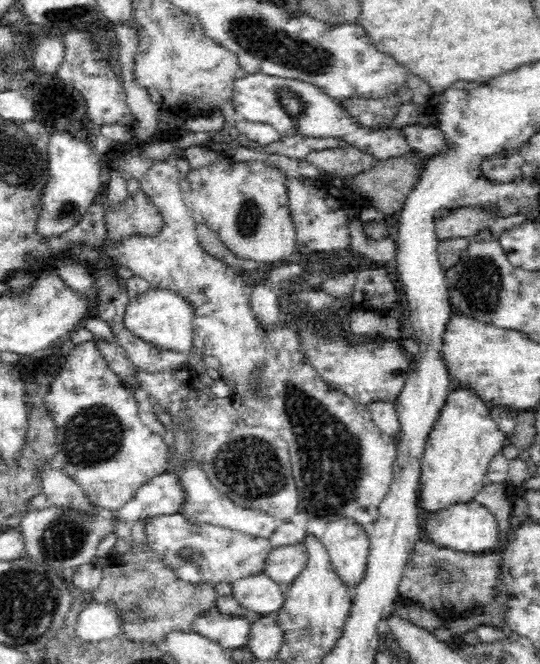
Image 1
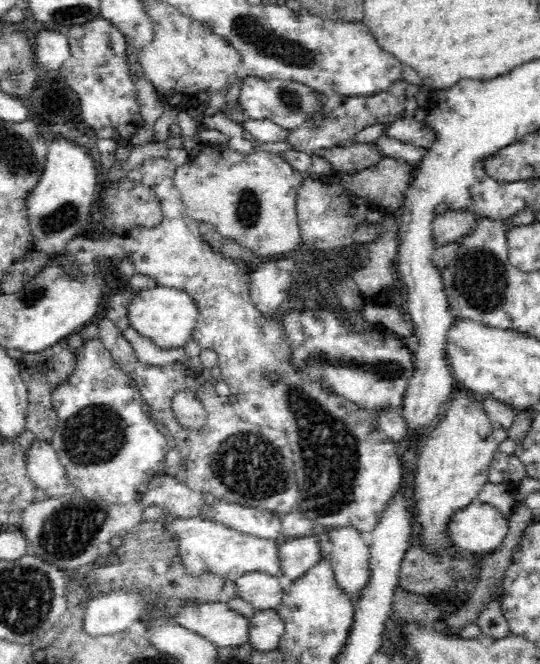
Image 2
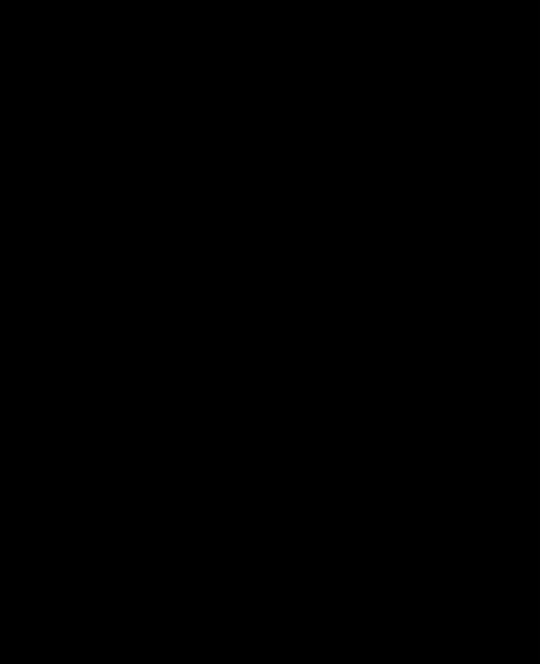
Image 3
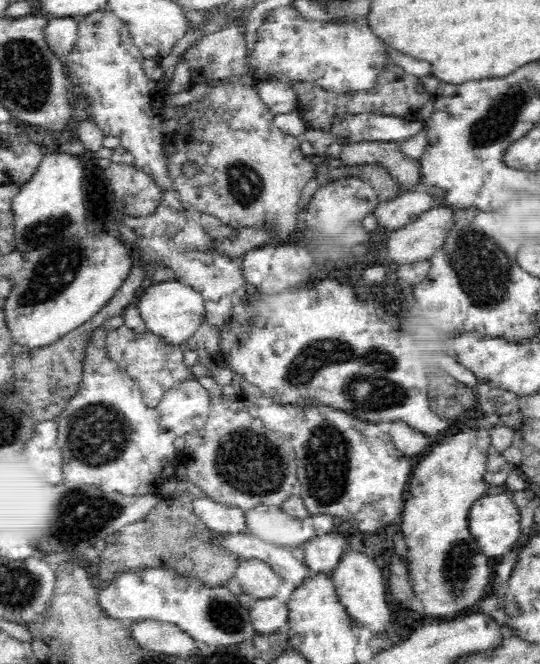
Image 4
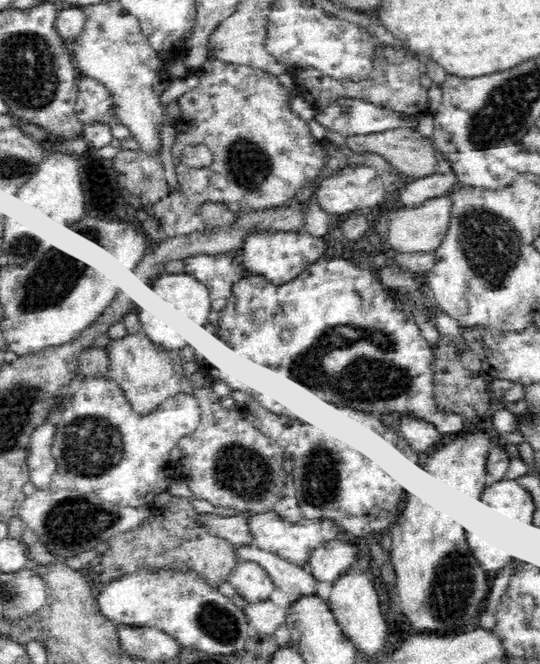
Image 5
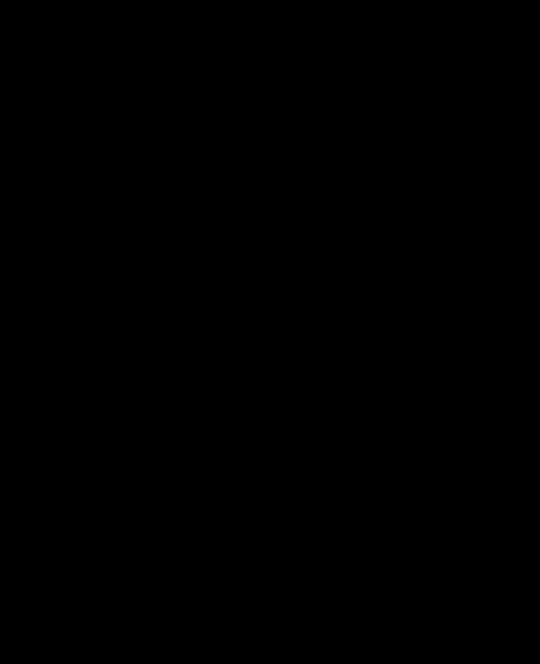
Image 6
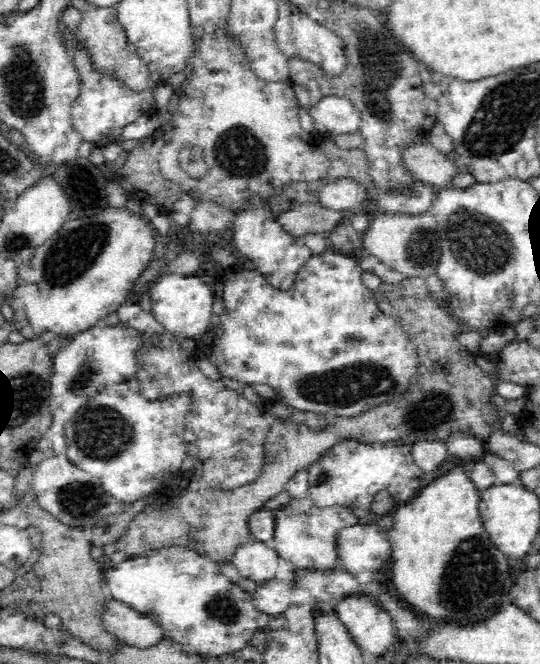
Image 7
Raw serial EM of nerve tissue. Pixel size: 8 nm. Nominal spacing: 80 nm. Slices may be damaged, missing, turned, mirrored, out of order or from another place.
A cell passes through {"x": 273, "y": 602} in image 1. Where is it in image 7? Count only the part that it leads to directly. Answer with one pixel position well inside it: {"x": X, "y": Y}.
{"x": 257, "y": 561}

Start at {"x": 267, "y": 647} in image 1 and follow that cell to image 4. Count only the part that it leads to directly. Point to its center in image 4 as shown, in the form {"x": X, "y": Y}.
{"x": 267, "y": 615}

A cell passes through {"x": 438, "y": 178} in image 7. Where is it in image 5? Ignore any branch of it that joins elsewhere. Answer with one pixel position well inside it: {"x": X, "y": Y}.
{"x": 406, "y": 149}

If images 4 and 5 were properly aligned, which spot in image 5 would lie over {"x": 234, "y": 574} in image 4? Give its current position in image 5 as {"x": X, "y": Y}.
{"x": 229, "y": 582}

